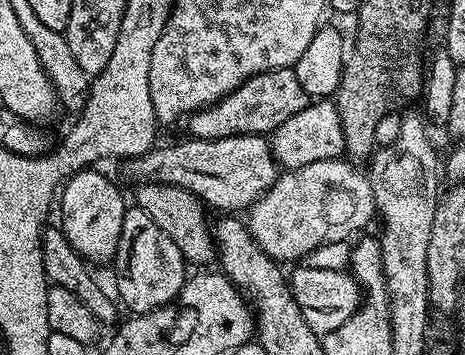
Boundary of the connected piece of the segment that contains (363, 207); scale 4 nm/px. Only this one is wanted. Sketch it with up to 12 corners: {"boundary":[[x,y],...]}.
{"boundary":[[346,158],[285,171],[248,209],[279,262],[357,237],[376,216]]}

